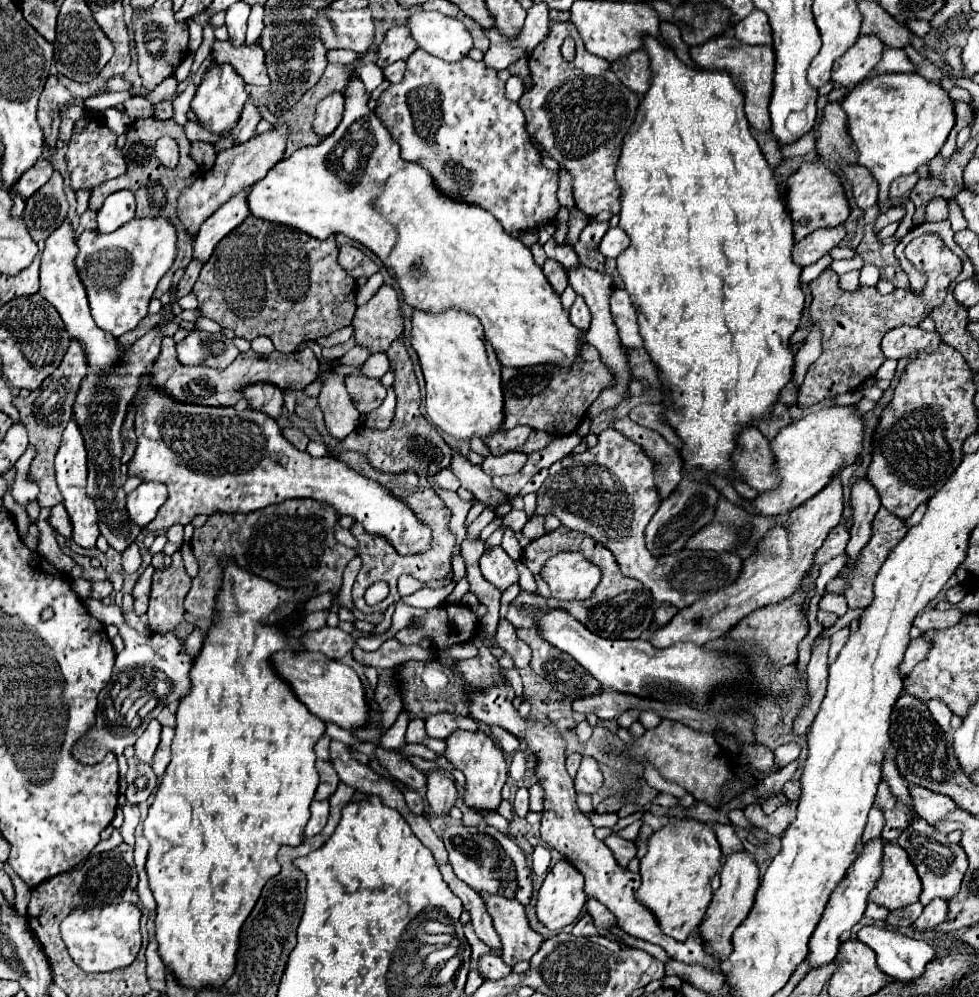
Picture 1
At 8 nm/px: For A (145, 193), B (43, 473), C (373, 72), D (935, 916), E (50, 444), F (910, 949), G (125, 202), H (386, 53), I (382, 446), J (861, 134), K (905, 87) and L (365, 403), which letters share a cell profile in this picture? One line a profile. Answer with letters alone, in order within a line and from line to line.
A
B E
C
D
F
G
H
I
J K
L

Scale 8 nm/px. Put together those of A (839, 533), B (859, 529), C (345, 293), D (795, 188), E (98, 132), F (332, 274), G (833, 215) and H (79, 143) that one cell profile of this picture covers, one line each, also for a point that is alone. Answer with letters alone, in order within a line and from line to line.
A
B
C F
D G
E H

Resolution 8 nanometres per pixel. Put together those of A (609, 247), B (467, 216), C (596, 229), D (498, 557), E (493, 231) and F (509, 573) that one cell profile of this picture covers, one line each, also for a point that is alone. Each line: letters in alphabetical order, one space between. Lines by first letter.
A
B E
C
D F

